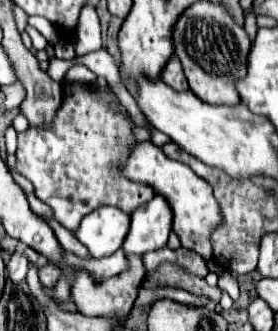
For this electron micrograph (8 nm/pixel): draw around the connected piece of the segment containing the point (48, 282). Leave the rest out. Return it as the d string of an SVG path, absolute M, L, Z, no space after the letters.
M47 262L45 266L39 266L39 280L41 280L43 288L51 290L59 280L59 270L51 262Z

